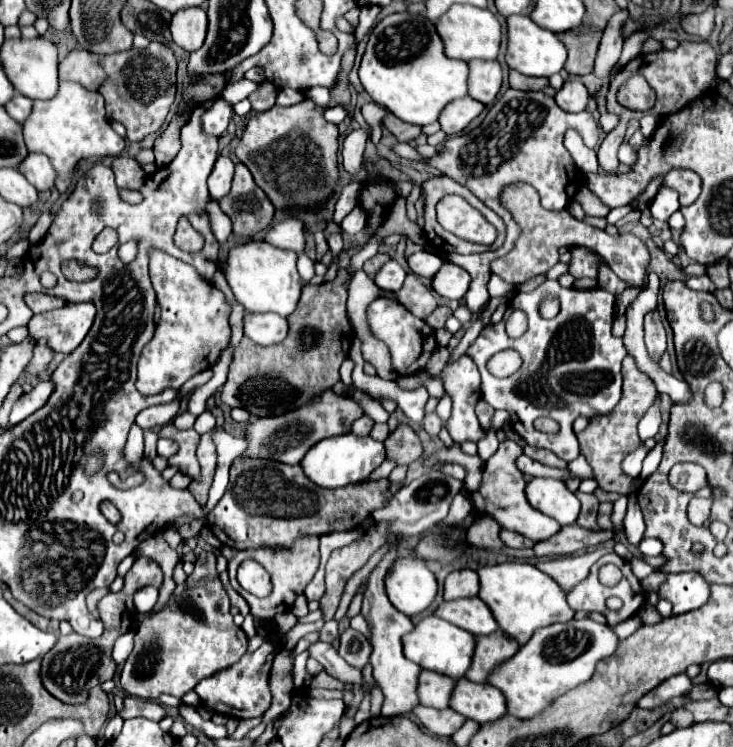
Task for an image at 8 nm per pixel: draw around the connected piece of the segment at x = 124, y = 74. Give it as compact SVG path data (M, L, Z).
M151 43L143 51L133 47L129 51L105 55L101 59L101 65L109 75L107 85L99 89L99 93L105 97L107 117L121 123L127 129L127 139L133 143L141 141L149 133L155 133L165 123L165 117L177 93L177 65L173 51L163 43Z

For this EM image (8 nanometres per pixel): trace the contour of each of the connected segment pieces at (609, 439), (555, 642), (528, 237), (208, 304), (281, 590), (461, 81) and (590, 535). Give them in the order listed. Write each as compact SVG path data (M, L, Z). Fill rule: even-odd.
M629 355L623 359L621 373L623 373L623 393L617 407L609 415L599 415L589 419L589 425L577 433L577 439L581 445L581 455L593 467L599 487L605 491L617 491L617 493L629 495L633 491L635 479L625 477L625 473L621 471L621 461L625 459L625 455L629 455L641 445L641 439L637 435L637 423L645 415L645 411L653 405L657 389L651 383L651 379L647 379L647 375L643 375L635 367L635 361Z
M573 619L569 623L555 623L543 629L537 629L533 637L519 647L519 651L503 663L503 667L495 667L487 677L489 685L501 689L507 701L507 713L517 719L531 719L551 699L561 697L569 689L591 679L595 665L599 659L609 657L617 649L617 637L609 629L609 625L601 625L595 621L579 621Z
M511 183L501 191L501 205L511 213L515 223L521 227L521 235L517 237L513 249L495 259L491 263L491 271L505 279L511 285L521 285L529 281L531 277L545 275L555 263L557 263L557 249L559 247L573 247L573 245L585 245L591 251L599 253L607 265L615 271L619 279L627 283L627 287L643 289L645 285L645 275L647 275L647 265L649 265L649 249L647 245L637 239L631 233L617 233L609 235L603 229L595 229L587 225L585 221L579 221L575 217L569 217L569 211L547 211L539 205L539 195L529 183Z
M151 251L151 283L161 307L153 339L143 347L137 363L137 389L143 395L155 395L167 387L179 389L195 373L211 369L231 341L231 305L223 291L203 279L195 267L161 251ZM169 277L175 277L169 283Z
M311 535L311 537L299 537L295 539L295 543L287 549L281 549L281 547L257 547L257 549L247 549L247 551L239 551L239 549L231 549L231 547L221 547L221 555L227 559L227 571L229 571L229 581L233 585L233 589L249 603L251 607L251 613L253 615L277 615L279 611L277 609L287 609L291 603L283 601L283 599L295 599L297 595L295 593L303 593L307 583L313 579L317 567L319 567L319 537L317 535ZM245 559L255 559L259 561L263 567L267 567L269 575L271 575L271 581L273 581L273 593L269 597L265 597L263 601L257 599L255 595L247 595L247 591L243 591L237 583L237 567L241 561ZM281 599L281 603L279 603Z
M411 13L389 15L369 31L359 79L377 105L415 125L435 123L439 111L449 101L467 95L467 63L447 59L435 25L429 19Z
M577 523L573 525L565 525L559 529L557 535L553 535L551 539L539 541L535 543L535 555L537 557L545 557L545 555L569 555L575 551L581 551L585 547L591 545L599 545L607 541L607 531L589 531L589 529L581 529Z

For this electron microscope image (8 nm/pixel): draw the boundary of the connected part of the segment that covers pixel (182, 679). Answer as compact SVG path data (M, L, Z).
M205 551L199 555L199 559L195 563L195 571L187 579L187 583L177 585L177 589L173 591L171 603L167 603L167 607L163 611L153 613L139 625L139 629L135 633L135 649L131 651L127 663L121 671L121 687L129 695L141 697L141 699L157 699L161 693L181 699L201 679L211 677L213 673L237 663L241 659L241 655L247 651L247 643L249 643L247 635L243 633L241 627L237 627L233 623L233 615L229 613L229 597L227 597L219 577L217 577L217 571L215 571L215 553Z

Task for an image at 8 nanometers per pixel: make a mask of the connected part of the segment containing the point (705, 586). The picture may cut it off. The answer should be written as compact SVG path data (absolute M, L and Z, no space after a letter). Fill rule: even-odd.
M695 573L667 575L659 587L659 597L671 601L673 615L687 613L709 599L709 583Z

